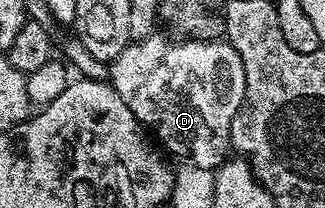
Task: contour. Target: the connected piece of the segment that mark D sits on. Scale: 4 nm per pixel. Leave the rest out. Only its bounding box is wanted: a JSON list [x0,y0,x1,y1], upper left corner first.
[109,31,245,170]

